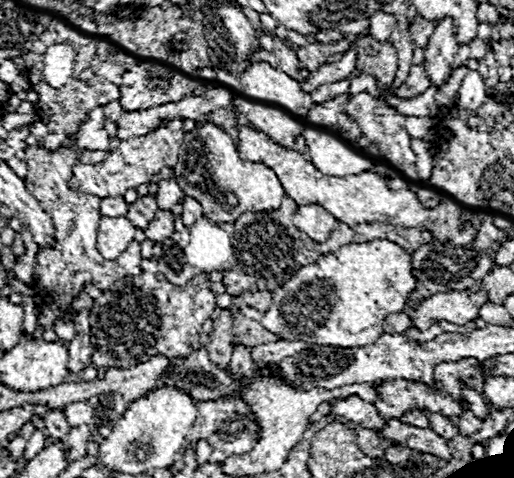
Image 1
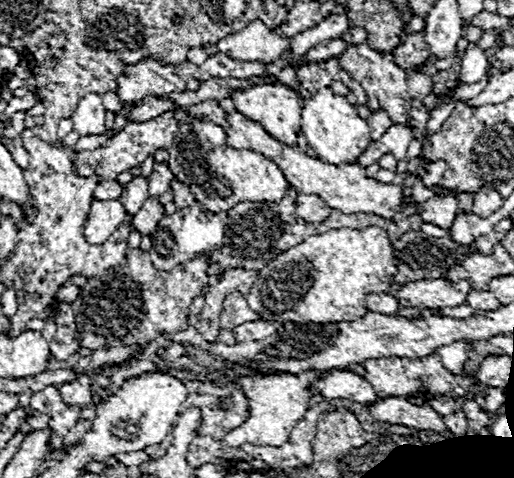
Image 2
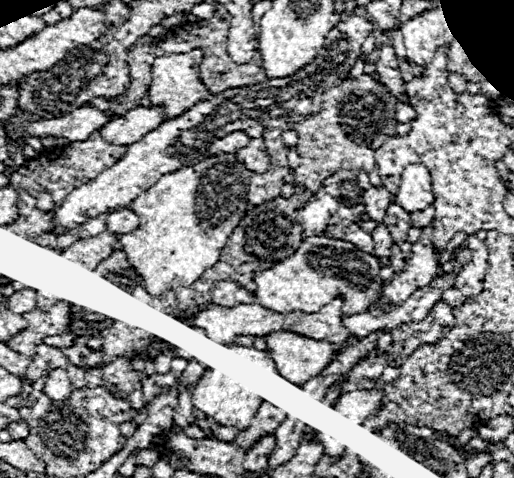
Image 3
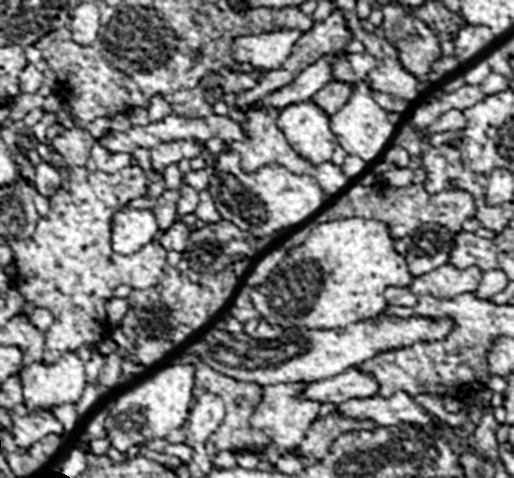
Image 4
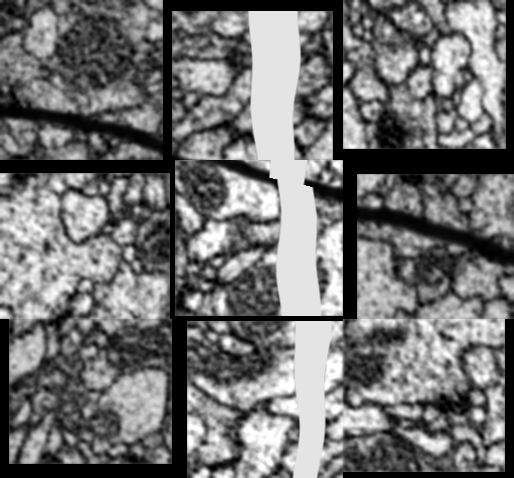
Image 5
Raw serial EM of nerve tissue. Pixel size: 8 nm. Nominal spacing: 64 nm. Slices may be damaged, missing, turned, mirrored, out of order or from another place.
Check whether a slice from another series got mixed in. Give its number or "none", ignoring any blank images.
none

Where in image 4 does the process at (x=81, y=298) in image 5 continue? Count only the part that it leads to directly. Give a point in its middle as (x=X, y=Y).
(x=115, y=308)

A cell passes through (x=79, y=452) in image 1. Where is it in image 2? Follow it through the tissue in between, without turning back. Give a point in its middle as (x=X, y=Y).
(x=61, y=425)

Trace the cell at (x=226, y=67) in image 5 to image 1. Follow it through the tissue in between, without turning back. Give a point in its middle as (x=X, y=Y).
(x=262, y=84)

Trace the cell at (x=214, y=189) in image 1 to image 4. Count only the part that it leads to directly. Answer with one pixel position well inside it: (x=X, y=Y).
(x=273, y=199)

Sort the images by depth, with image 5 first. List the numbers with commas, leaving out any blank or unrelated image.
5, 4, 3, 2, 1

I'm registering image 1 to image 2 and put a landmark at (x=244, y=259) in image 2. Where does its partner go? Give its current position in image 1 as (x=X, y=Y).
(x=256, y=275)

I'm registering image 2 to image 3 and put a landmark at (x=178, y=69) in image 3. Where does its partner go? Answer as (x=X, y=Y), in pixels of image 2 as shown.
(x=261, y=425)

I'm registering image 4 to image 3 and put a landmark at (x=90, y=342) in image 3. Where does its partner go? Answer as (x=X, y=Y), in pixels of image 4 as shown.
(x=453, y=216)

